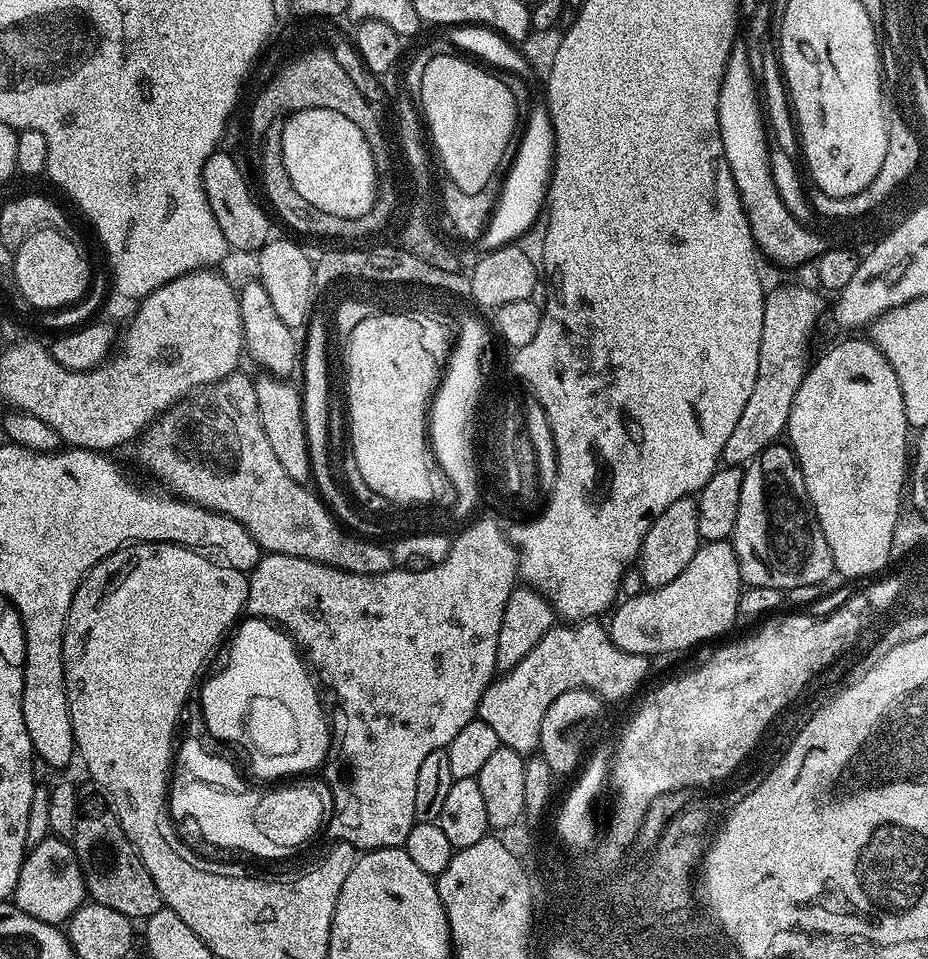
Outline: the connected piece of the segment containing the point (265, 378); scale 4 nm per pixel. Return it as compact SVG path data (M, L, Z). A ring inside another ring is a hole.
M271 374L257 375L254 380L254 394L258 398L258 418L262 422L262 430L266 430L266 438L274 455L278 458L282 470L294 478L294 482L307 485L313 479L311 454L308 452L307 430L303 424L303 402L301 389L287 379Z

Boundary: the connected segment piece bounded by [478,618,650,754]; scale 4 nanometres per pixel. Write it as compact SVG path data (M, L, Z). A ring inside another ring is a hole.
M593 618L579 622L564 622L559 626L554 626L542 637L538 646L534 646L534 650L530 650L530 654L526 654L526 658L518 662L518 666L497 675L488 685L488 689L484 691L480 699L478 718L486 722L486 726L491 726L494 734L498 734L503 747L521 754L535 753L540 746L542 718L546 710L550 710L550 702L554 702L554 698L558 698L558 694L566 690L589 688L600 697L601 701L624 700L647 678L649 657L630 654L614 646L608 639L607 631L602 624L600 628L600 623L599 619Z

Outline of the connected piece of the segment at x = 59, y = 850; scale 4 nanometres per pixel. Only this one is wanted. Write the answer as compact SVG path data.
M49 836L33 845L25 855L12 902L16 908L40 922L62 926L85 903L87 896L84 875L71 843Z

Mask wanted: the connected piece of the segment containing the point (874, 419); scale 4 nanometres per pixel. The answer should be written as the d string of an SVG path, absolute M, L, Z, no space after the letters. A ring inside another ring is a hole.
M871 339L844 340L841 344L833 346L829 352L824 352L820 357L811 361L806 375L798 386L798 394L794 394L794 402L790 406L790 418L786 429L786 440L793 452L796 453L796 461L800 464L802 478L806 478L806 494L812 503L818 522L822 526L822 534L826 534L826 544L830 546L832 555L832 566L837 573L856 580L859 576L875 577L883 573L888 559L892 556L892 544L897 543L896 524L902 520L900 514L900 503L906 500L906 481L910 476L910 429L906 418L906 406L902 402L902 386L898 386L898 374L886 362L882 350L873 344Z

